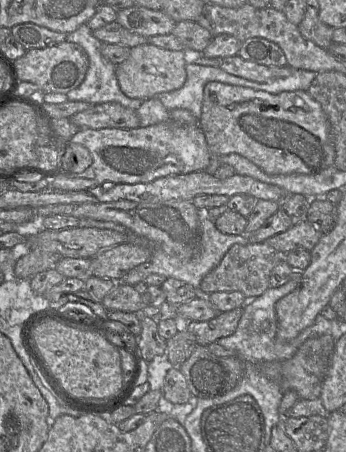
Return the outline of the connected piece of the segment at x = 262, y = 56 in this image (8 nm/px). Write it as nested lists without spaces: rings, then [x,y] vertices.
[[[254,37],[241,42],[237,54],[244,60],[264,66],[286,66],[287,60],[281,48],[264,38]]]

